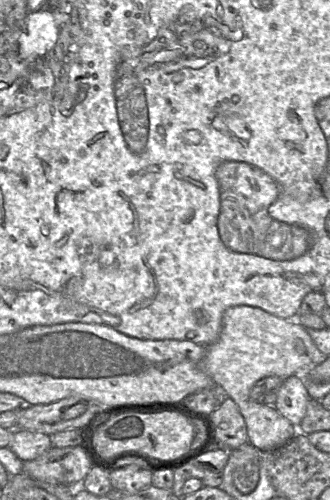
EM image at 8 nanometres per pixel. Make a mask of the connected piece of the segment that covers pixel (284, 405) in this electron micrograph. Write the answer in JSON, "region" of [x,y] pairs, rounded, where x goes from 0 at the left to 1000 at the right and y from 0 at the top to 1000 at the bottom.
{"region":[[[888,750],[858,760],[839,778],[833,816],[894,852],[918,840],[939,798],[918,750]]]}

